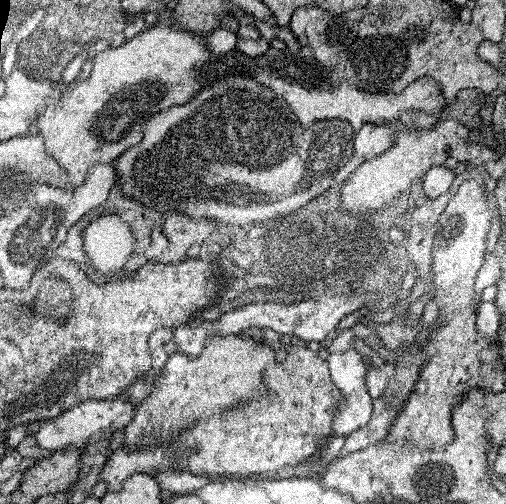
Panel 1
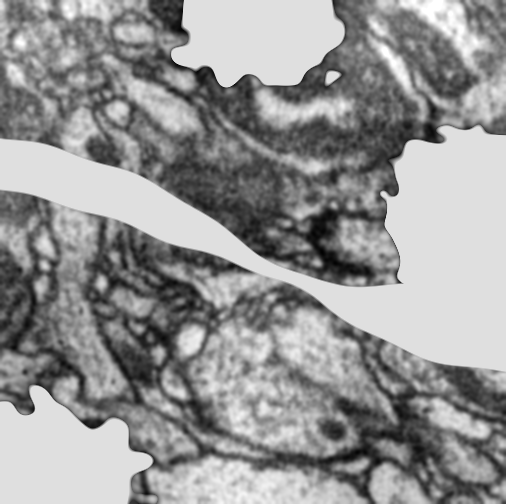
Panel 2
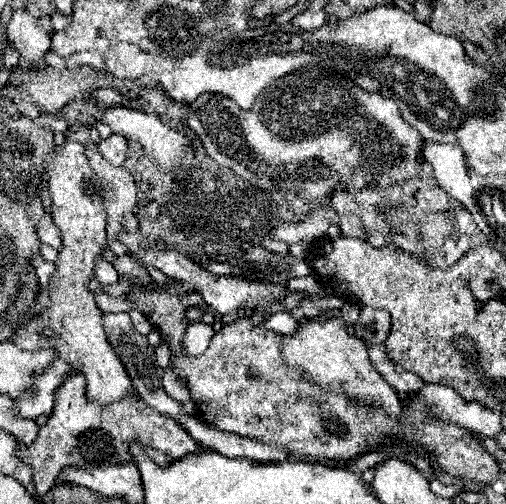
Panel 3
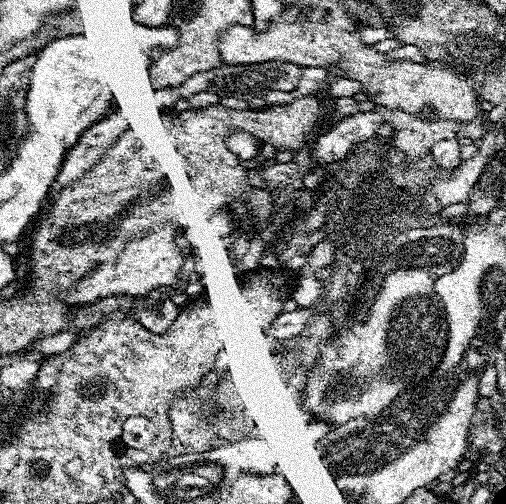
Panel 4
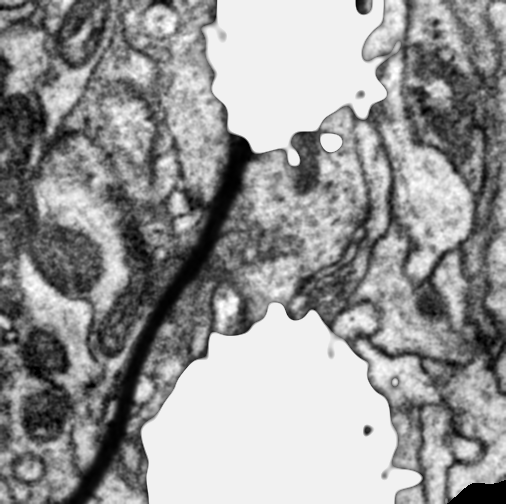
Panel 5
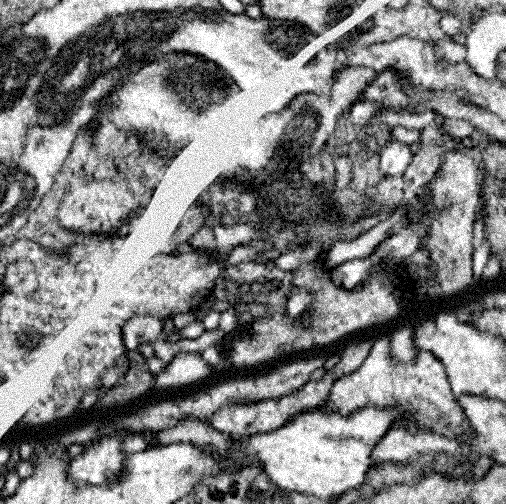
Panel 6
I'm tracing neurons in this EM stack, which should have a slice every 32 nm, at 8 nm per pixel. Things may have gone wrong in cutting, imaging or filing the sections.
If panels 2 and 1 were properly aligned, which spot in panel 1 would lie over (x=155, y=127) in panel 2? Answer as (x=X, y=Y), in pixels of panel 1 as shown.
(x=397, y=195)

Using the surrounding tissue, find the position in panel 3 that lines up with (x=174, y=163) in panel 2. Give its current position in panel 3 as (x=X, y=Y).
(x=168, y=200)

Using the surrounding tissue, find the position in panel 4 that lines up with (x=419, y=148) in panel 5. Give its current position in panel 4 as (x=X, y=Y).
(x=39, y=126)

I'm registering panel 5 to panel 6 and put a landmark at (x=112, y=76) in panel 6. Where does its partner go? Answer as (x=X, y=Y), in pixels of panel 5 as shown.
(x=31, y=183)

